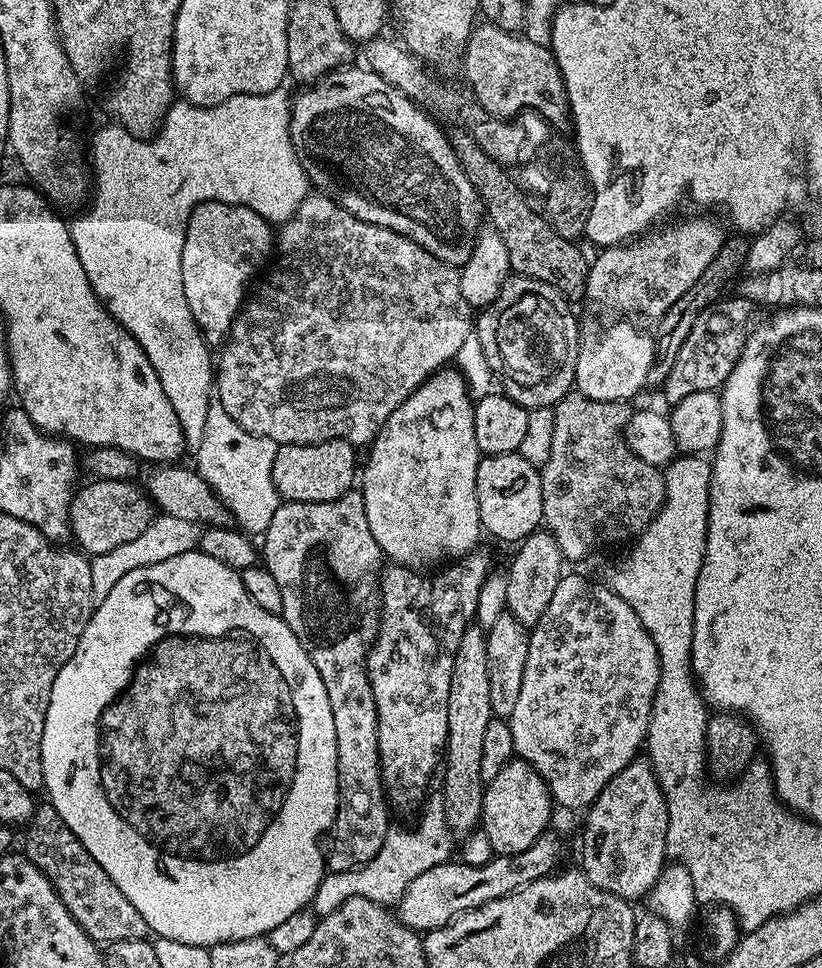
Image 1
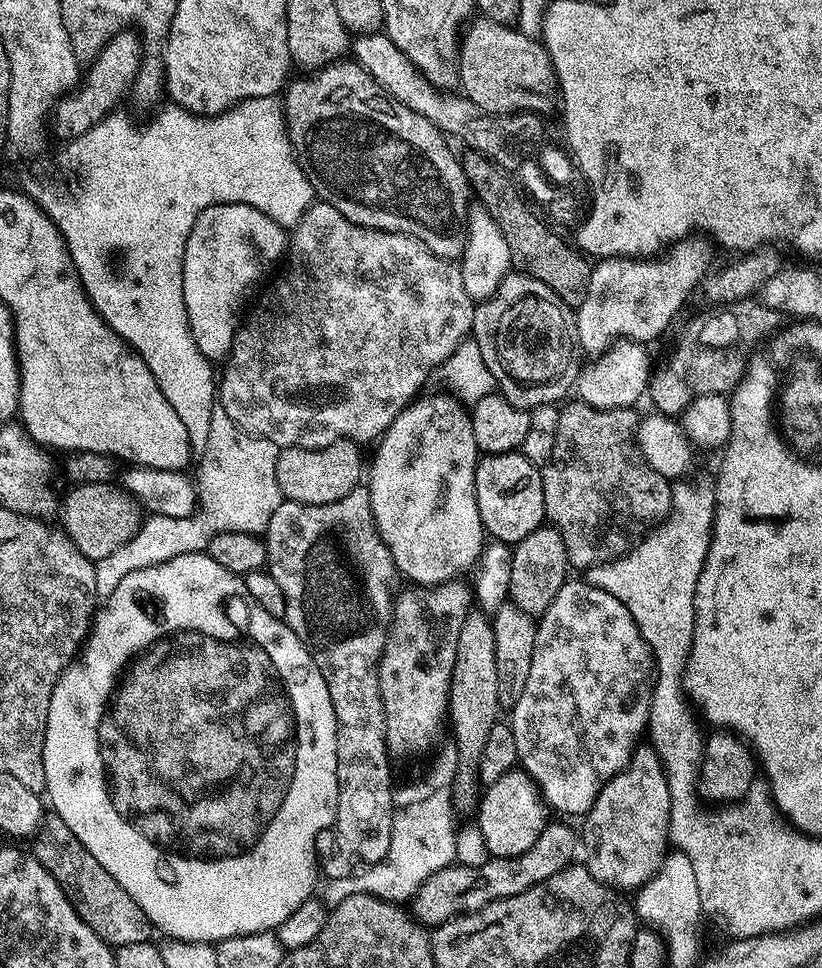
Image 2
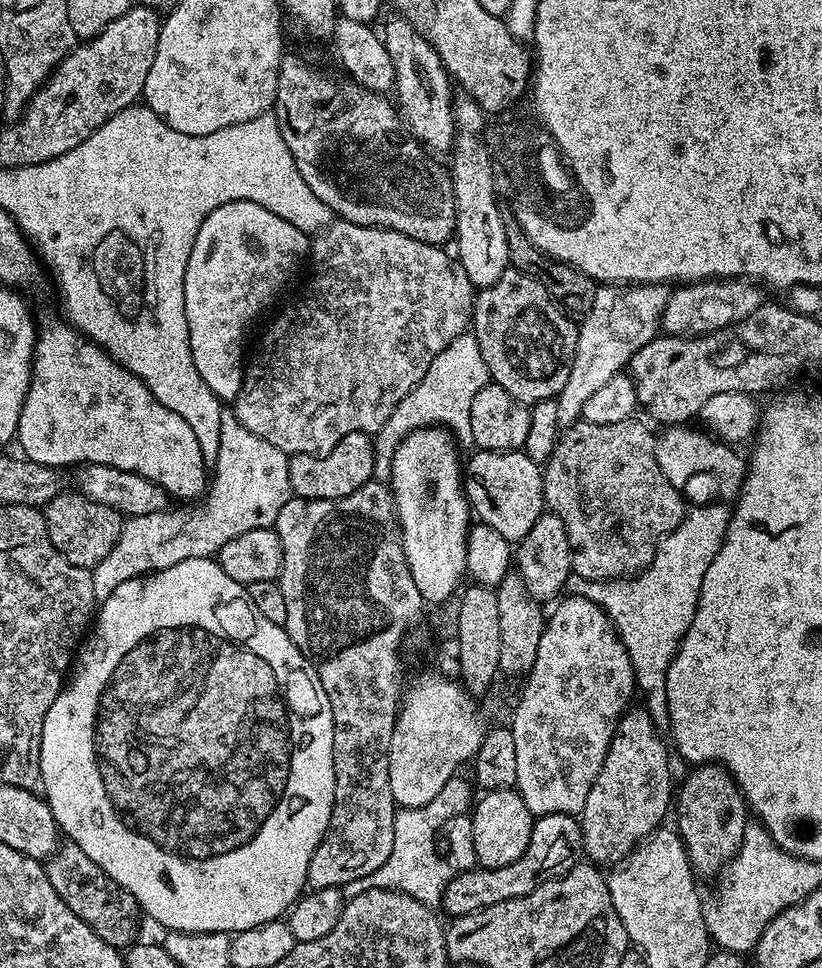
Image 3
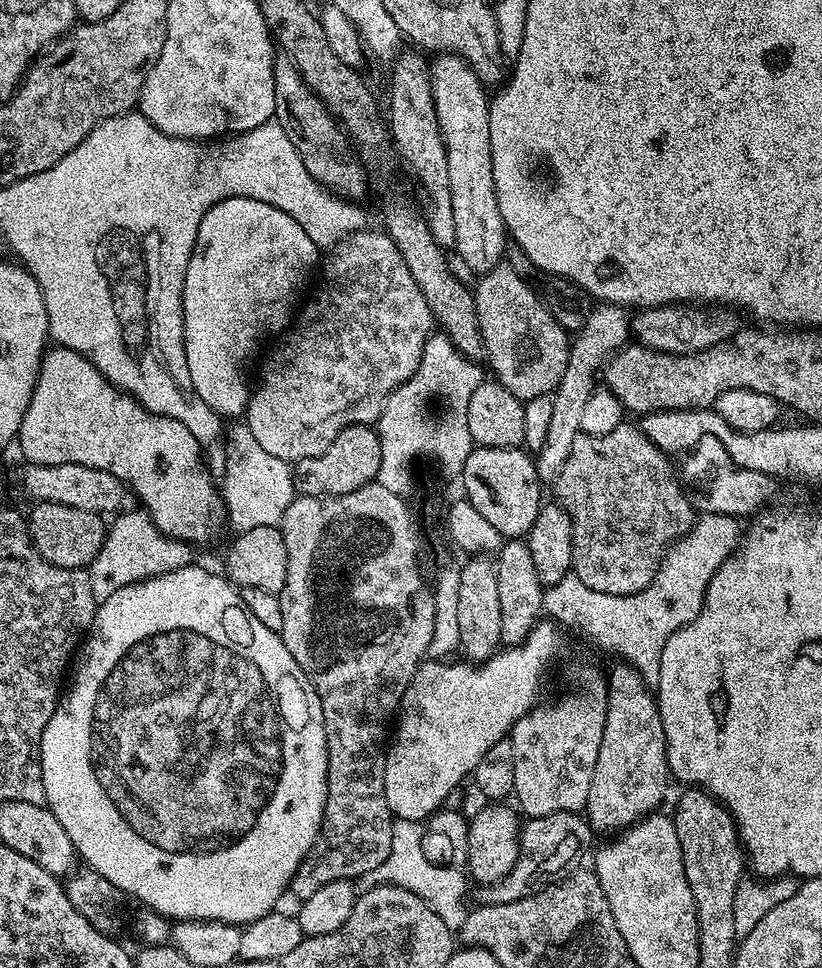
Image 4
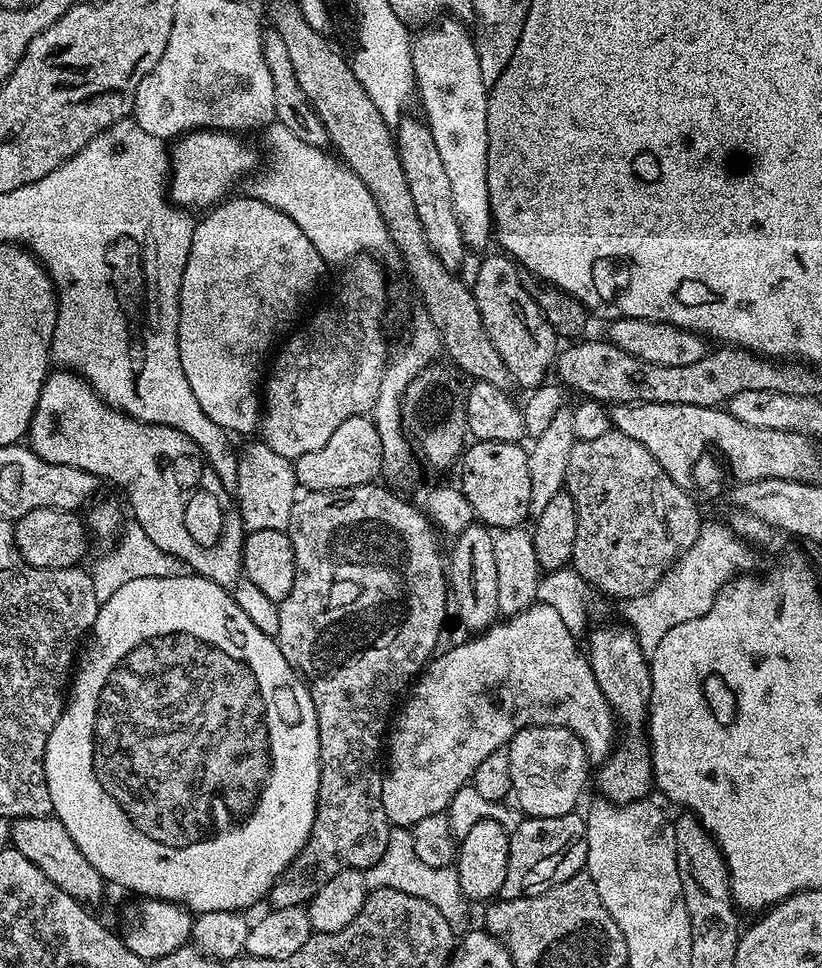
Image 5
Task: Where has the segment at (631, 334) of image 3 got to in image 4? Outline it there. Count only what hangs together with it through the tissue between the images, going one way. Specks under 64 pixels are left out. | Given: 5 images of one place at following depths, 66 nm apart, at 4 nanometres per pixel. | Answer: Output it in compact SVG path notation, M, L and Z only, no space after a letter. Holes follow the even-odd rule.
M601 303L593 307L588 316L586 326L575 333L568 350L566 362L566 374L562 374L562 382L556 387L552 396L552 409L550 410L550 427L546 430L546 442L542 442L542 450L535 453L536 472L541 481L555 481L556 476L562 470L567 455L570 454L570 446L574 444L574 438L580 435L582 426L582 409L591 398L594 385L597 383L597 369L607 361L608 357L617 350L625 347L626 339L630 332L629 325L624 322L625 309L619 304Z

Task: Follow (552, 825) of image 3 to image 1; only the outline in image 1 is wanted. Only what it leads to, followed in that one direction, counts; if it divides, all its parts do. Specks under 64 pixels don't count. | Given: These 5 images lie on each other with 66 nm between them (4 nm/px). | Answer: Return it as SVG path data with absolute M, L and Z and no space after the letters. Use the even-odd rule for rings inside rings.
M546 830L534 843L517 856L493 855L486 866L470 866L463 862L445 862L418 874L406 886L398 901L398 919L418 933L432 932L455 916L474 910L494 898L502 898L517 892L525 884L532 884L553 871L552 859L560 848L560 836L553 830Z

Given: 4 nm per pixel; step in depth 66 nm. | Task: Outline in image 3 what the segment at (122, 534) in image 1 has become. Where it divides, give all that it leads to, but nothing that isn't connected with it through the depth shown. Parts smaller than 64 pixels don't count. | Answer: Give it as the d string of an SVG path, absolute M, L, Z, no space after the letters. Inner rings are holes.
M63 490L42 508L50 542L74 566L95 568L118 542L122 517L110 506L102 506L77 491Z

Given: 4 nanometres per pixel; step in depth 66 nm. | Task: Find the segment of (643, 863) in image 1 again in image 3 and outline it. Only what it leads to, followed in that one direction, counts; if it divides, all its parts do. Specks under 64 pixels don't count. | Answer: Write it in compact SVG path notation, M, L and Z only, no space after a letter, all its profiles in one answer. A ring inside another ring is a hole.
M637 706L629 707L628 711L624 713L623 718L620 719L620 721L618 722L618 726L616 727L616 733L614 734L614 738L610 742L610 750L606 754L606 758L602 762L602 770L598 770L598 778L594 778L594 786L590 786L590 794L586 794L586 806L583 808L583 810L581 810L578 813L578 819L580 822L580 829L582 830L582 838L584 839L584 847L582 849L583 855L585 857L587 857L587 859L589 861L591 861L591 863L593 863L597 866L605 866L604 864L608 864L607 866L619 865L624 859L626 859L629 856L630 853L632 853L633 850L635 850L638 847L638 845L640 845L640 843L642 843L642 841L644 841L648 837L648 835L651 834L651 832L655 832L657 828L661 827L661 825L663 825L665 823L664 815L666 815L667 812L669 815L670 809L673 807L673 804L674 804L674 780L673 780L673 784L672 784L672 768L670 765L668 765L669 745L666 743L666 740L665 740L666 745L664 745L663 738L660 737L658 733L656 733L659 731L658 731L657 725L652 723L652 716L650 715L650 713L647 712L647 710L645 710L643 707L640 707L640 708L636 708L636 707Z

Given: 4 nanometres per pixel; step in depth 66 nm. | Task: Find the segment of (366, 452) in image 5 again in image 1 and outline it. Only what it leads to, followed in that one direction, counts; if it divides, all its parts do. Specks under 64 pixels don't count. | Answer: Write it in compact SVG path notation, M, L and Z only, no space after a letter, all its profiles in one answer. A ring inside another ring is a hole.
M327 440L321 444L282 444L274 454L274 486L285 501L330 502L353 491L358 480L357 449L348 440Z

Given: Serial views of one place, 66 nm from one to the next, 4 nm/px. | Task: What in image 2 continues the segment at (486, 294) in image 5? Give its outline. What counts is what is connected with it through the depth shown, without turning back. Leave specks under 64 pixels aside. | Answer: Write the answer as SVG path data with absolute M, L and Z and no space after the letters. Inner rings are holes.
M509 271L502 278L496 293L488 300L481 300L476 304L470 336L478 342L482 359L486 366L490 366L490 374L494 374L499 395L505 396L514 406L525 410L563 401L563 396L571 388L573 391L582 371L582 349L575 311L566 302L562 302L562 298L558 298L558 294L550 290L550 286L524 275L523 272Z

